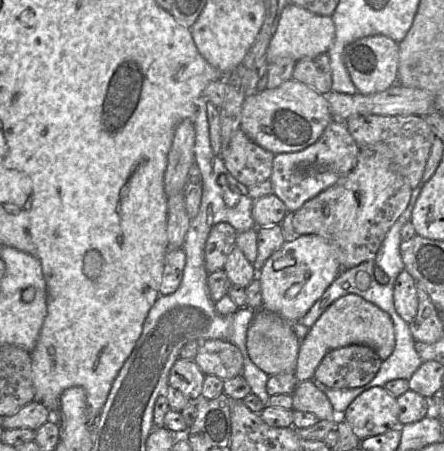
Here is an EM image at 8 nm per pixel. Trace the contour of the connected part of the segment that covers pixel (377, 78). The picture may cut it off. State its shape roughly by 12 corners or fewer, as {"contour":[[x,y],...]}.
{"contour":[[384,35],[346,46],[357,93],[398,81],[399,43]]}

